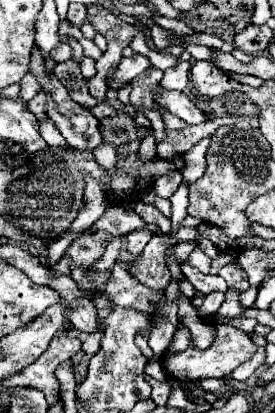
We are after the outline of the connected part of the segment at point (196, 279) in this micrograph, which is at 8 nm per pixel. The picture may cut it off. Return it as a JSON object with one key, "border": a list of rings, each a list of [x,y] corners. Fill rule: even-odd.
{"border":[[[185,260],[181,264],[181,270],[183,274],[187,276],[187,280],[203,294],[209,294],[209,292],[215,292],[215,290],[221,290],[225,292],[227,290],[227,282],[221,278],[221,276],[205,276],[201,274],[193,264],[189,264],[189,260]]]}

